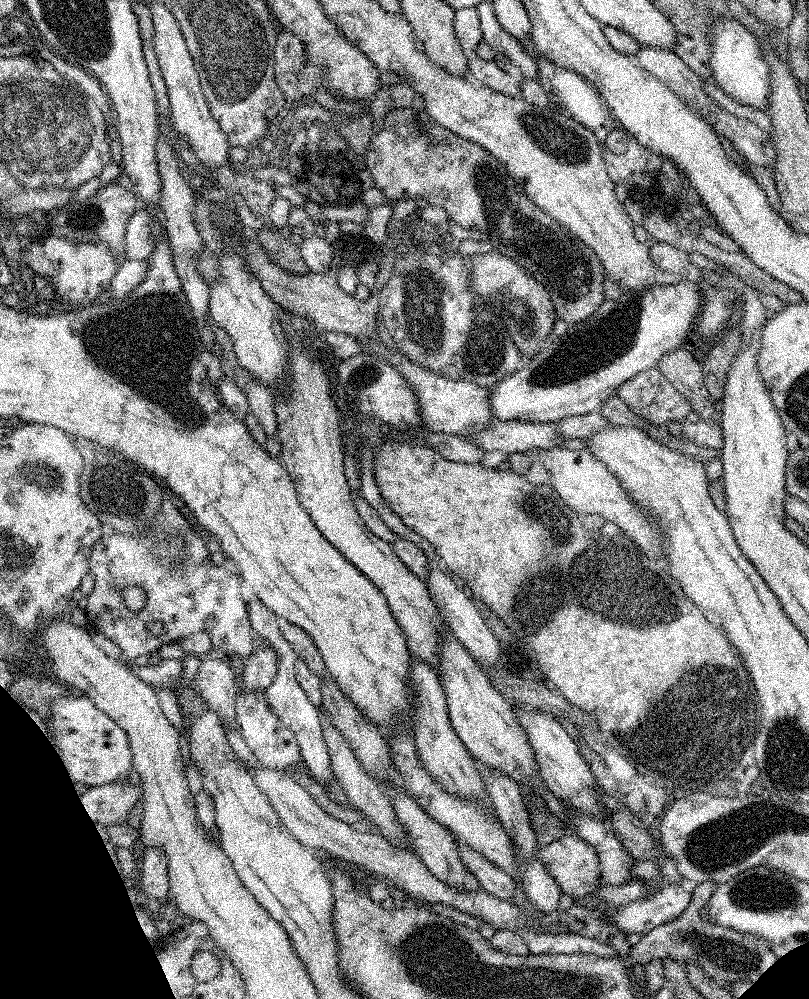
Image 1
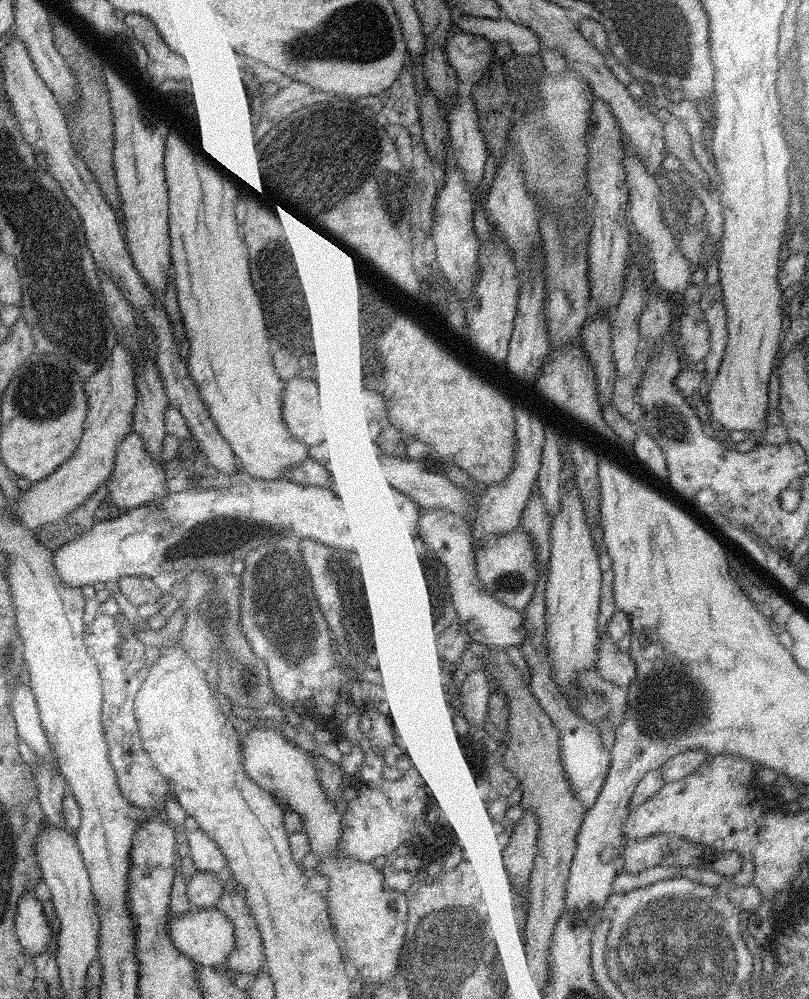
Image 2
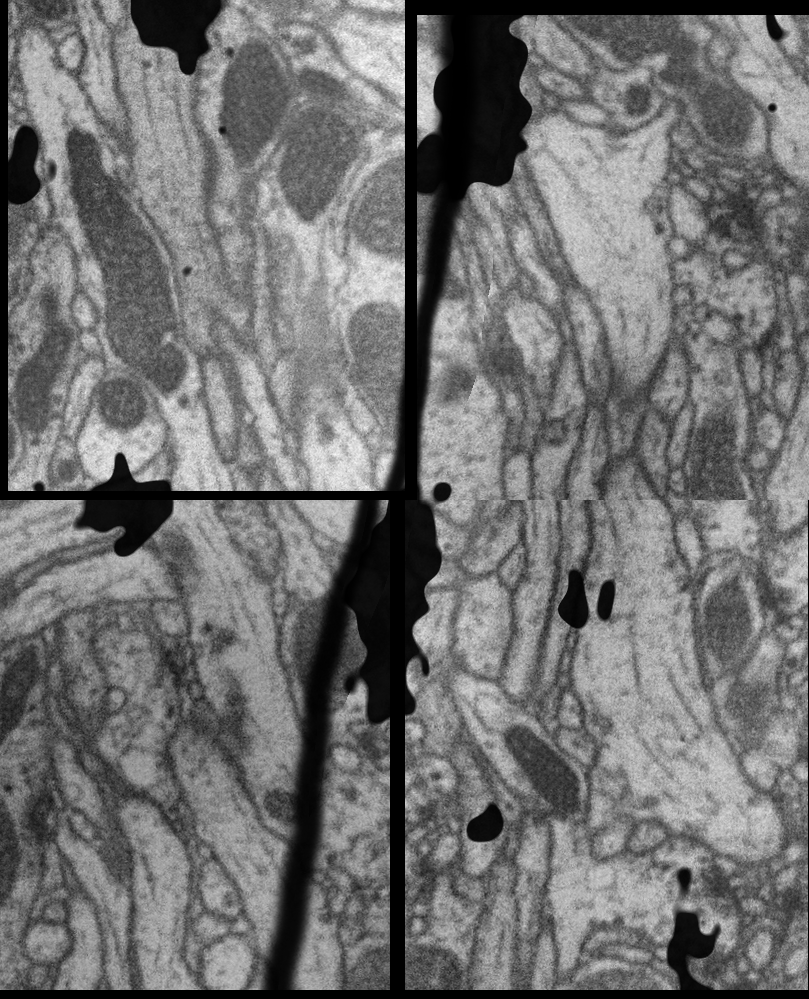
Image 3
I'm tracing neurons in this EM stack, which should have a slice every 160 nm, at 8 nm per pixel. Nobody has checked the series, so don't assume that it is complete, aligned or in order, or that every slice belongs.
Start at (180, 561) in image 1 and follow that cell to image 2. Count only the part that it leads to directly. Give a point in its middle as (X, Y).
(749, 482)

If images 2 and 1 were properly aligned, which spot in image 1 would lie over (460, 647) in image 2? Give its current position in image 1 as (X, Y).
(369, 307)

